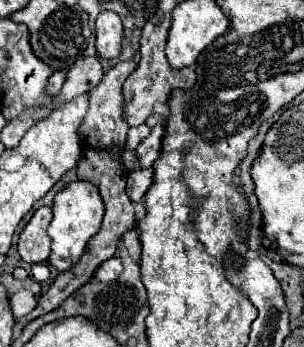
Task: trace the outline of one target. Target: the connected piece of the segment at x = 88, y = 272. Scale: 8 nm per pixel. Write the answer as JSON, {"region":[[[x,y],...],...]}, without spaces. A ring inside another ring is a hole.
{"region":[[[98,149],[82,151],[82,157],[80,157],[78,165],[76,165],[76,173],[78,173],[78,179],[80,181],[94,183],[98,187],[98,191],[100,191],[100,197],[102,197],[102,201],[106,205],[106,215],[104,215],[102,229],[98,231],[98,235],[94,235],[94,239],[90,239],[90,243],[86,247],[90,251],[86,251],[82,255],[82,259],[74,265],[74,269],[64,271],[64,273],[58,273],[58,277],[50,283],[48,291],[42,293],[36,309],[30,315],[18,319],[18,325],[20,327],[24,327],[28,321],[32,321],[32,319],[36,319],[36,317],[40,317],[44,313],[54,311],[66,297],[70,297],[76,289],[80,289],[82,285],[86,285],[94,277],[94,271],[104,261],[108,261],[108,259],[112,259],[116,255],[116,247],[118,247],[122,235],[128,233],[134,227],[134,223],[136,223],[136,219],[134,219],[134,205],[132,205],[130,197],[126,195],[126,175],[128,175],[128,171],[126,171],[126,167],[122,163],[122,151],[118,151],[118,149],[110,149],[110,151],[98,151]]]}

